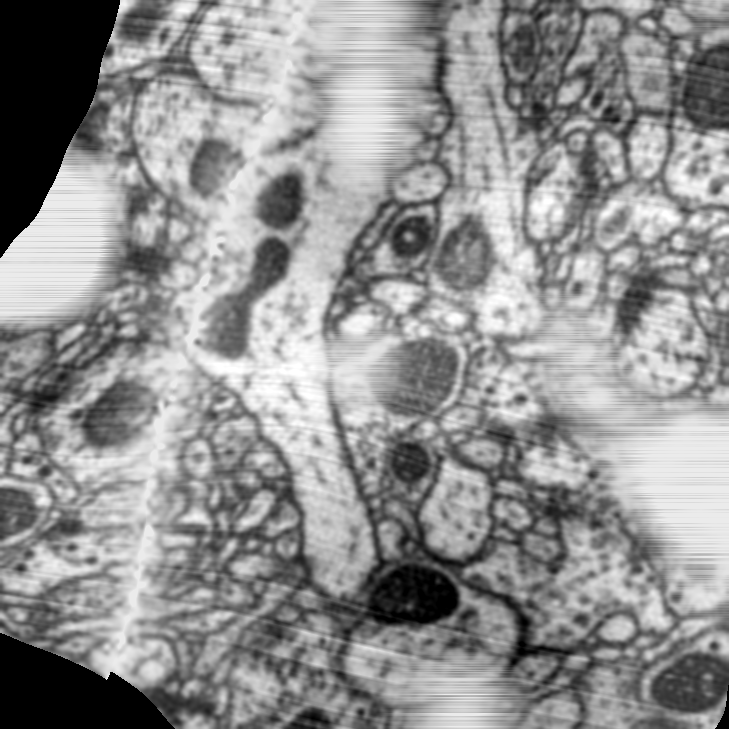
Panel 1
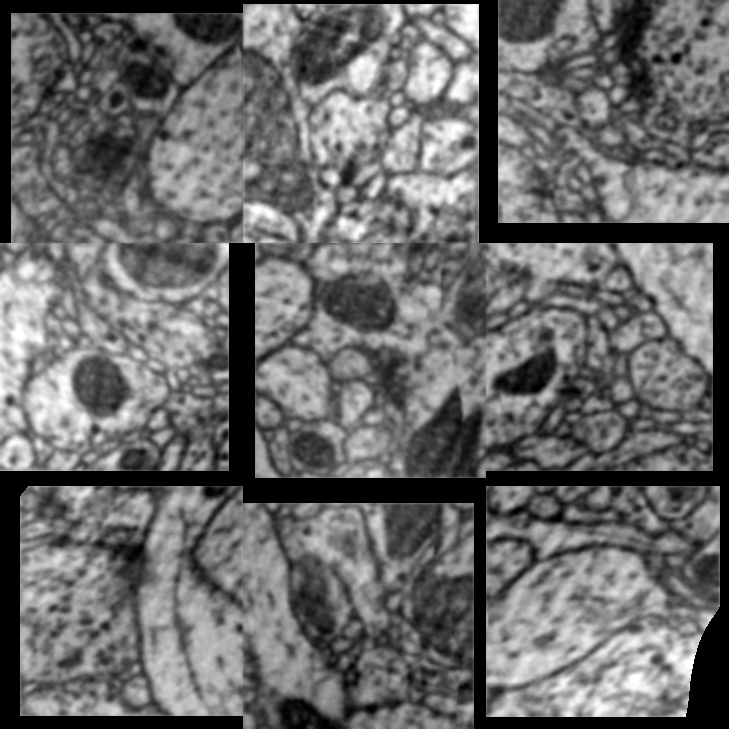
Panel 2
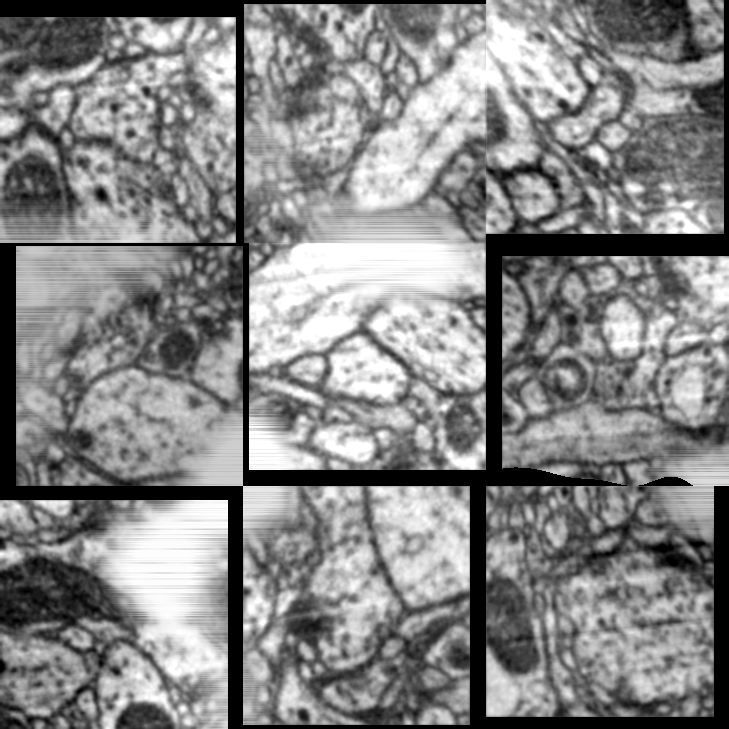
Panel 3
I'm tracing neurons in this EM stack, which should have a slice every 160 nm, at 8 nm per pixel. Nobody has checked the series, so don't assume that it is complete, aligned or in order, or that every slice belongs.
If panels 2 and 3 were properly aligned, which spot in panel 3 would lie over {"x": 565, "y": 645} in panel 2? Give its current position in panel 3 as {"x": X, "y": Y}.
{"x": 389, "y": 524}

